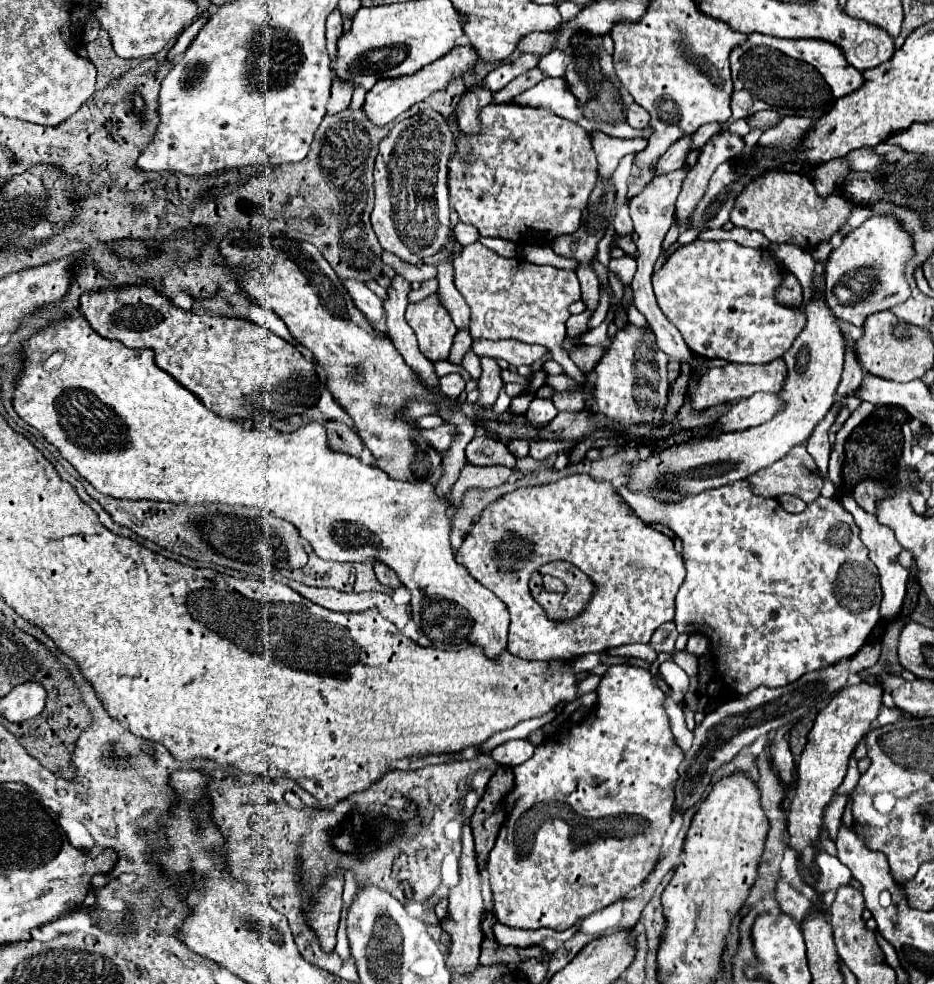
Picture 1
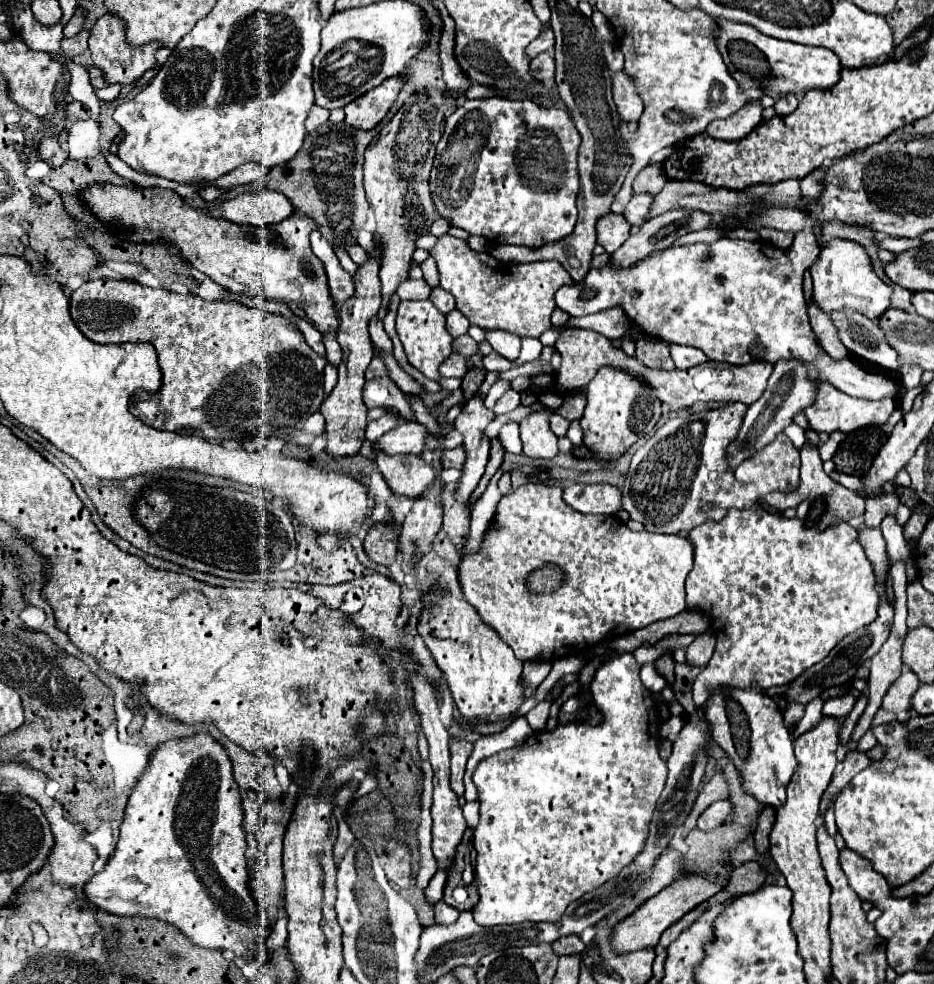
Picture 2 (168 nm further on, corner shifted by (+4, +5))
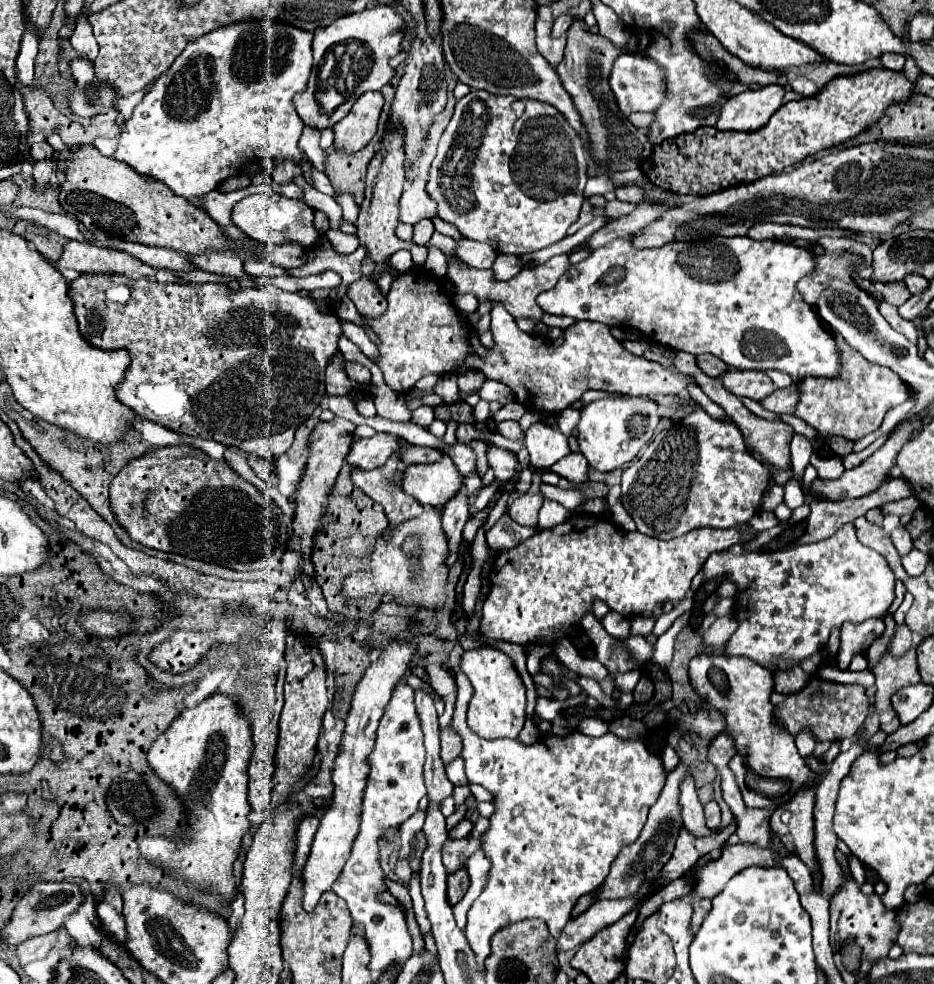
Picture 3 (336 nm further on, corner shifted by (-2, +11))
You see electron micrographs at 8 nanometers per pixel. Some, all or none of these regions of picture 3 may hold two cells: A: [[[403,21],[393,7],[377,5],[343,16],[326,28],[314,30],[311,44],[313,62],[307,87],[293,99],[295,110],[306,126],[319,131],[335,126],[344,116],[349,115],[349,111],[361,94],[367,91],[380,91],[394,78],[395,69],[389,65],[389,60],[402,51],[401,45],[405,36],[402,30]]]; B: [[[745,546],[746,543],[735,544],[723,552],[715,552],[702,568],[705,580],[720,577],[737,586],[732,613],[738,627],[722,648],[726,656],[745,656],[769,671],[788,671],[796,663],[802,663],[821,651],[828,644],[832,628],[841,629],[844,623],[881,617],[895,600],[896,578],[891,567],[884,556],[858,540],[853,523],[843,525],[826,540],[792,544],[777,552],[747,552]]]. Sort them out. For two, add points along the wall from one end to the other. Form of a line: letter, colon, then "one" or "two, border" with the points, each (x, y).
A: one
B: one

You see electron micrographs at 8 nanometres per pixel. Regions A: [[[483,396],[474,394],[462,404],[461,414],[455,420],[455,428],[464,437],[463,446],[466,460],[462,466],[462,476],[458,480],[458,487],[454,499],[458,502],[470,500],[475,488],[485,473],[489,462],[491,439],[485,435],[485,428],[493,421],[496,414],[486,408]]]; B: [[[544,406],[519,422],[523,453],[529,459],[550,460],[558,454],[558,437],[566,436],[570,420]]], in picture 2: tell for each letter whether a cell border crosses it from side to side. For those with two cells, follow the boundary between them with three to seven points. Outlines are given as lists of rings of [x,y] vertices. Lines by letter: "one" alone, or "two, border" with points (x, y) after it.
A: one
B: two, border (553, 413), (549, 418), (549, 428), (557, 437)

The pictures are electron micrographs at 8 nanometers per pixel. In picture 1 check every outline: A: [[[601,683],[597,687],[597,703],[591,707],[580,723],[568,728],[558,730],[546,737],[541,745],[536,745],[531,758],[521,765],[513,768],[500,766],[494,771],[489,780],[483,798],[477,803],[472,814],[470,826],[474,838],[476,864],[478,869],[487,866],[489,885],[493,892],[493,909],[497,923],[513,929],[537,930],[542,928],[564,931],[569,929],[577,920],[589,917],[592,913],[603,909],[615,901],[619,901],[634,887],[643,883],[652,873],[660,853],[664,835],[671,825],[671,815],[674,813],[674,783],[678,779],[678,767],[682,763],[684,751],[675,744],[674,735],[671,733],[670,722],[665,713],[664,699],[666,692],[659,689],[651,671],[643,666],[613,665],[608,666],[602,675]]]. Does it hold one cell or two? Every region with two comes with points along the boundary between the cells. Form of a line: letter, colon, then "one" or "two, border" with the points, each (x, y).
A: two, border (512, 768), (512, 784), (503, 795), (503, 819), (485, 860), (486, 864)

